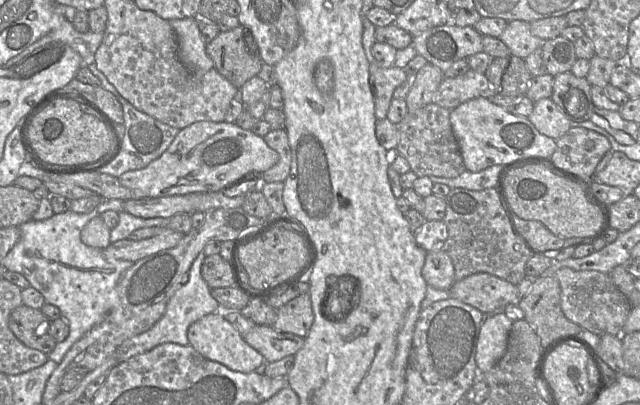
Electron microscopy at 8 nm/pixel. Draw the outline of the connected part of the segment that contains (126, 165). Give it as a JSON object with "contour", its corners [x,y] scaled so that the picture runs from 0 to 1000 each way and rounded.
{"contour":[[[148,156],[139,158],[136,168],[158,200],[158,215],[175,230],[188,252],[194,279],[194,309],[183,309],[186,326],[189,326],[189,319],[192,326],[191,351],[189,328],[184,336],[184,375],[172,400],[148,420],[155,427],[170,430],[184,440],[198,422],[227,415],[234,400],[250,388],[261,370],[281,319],[258,306],[209,264],[186,232],[166,188],[152,168]]]}

